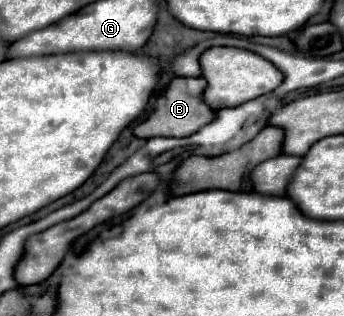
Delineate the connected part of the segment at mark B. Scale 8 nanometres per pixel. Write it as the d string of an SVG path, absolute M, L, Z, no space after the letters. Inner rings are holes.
M174 77L166 91L162 95L158 95L156 99L156 107L154 111L146 117L146 121L138 123L132 133L140 139L150 139L150 137L186 137L196 133L200 127L208 125L208 121L214 119L214 111L202 101L202 93L204 93L206 81L202 81L202 77L196 79L184 79L184 77Z

